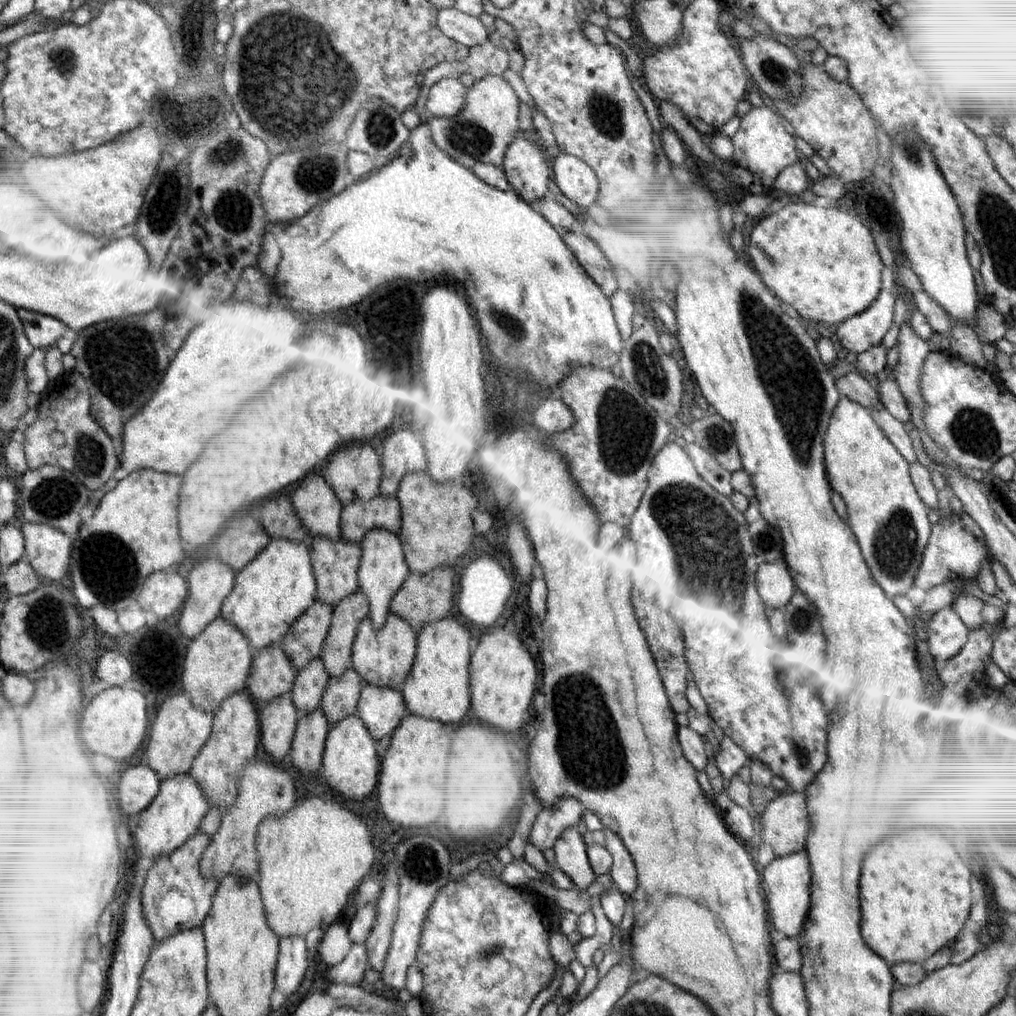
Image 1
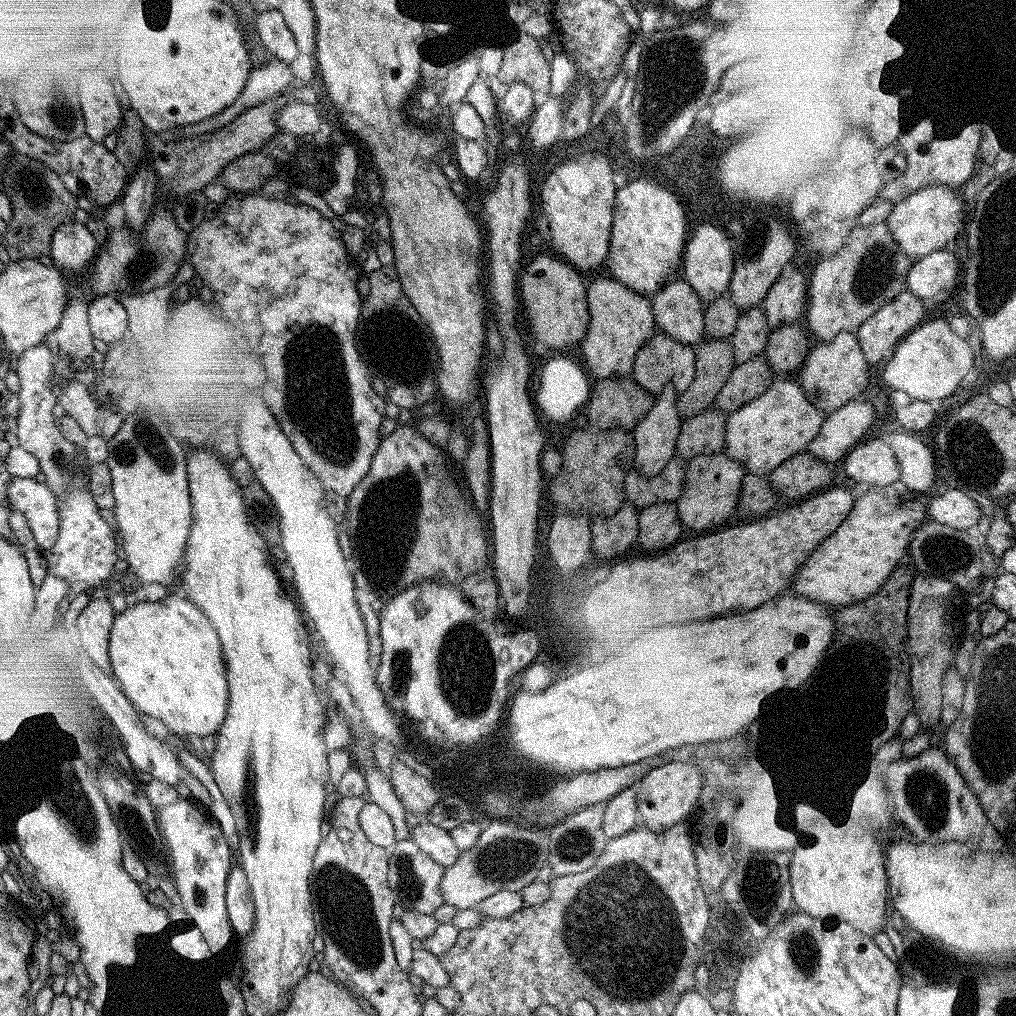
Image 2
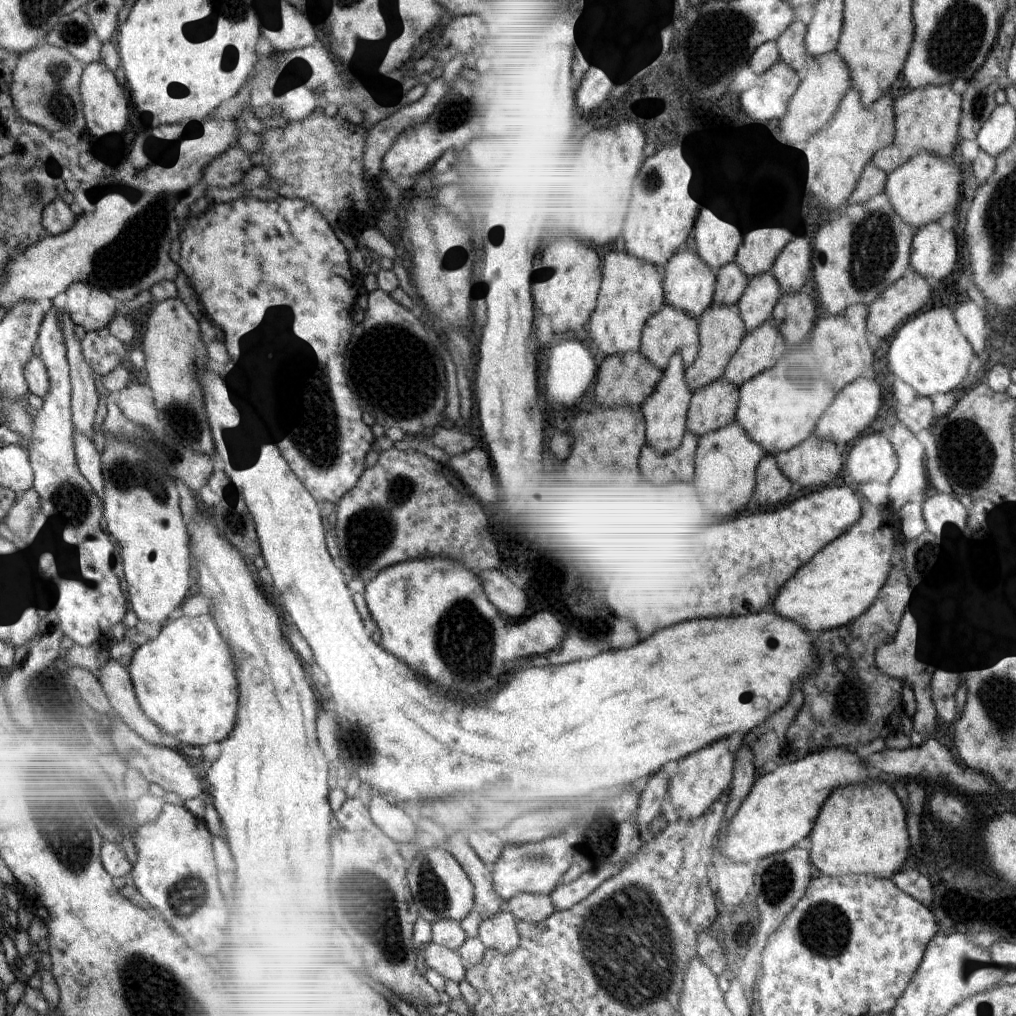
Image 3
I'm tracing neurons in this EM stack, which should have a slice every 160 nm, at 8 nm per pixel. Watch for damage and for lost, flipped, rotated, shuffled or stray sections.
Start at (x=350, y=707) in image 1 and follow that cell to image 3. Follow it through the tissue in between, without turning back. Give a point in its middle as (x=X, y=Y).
(x=732, y=281)

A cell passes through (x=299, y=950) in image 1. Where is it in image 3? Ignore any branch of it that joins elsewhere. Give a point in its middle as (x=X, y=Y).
(x=823, y=35)

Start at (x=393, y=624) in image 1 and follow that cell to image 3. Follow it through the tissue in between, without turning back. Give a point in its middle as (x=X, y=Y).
(x=673, y=331)

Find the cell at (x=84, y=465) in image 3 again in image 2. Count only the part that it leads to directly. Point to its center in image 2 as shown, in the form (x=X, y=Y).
(x=102, y=493)

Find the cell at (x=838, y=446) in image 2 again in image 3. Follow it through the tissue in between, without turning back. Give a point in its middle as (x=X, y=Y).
(x=853, y=410)

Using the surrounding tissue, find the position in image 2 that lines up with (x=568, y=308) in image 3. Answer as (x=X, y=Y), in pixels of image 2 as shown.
(x=563, y=308)

